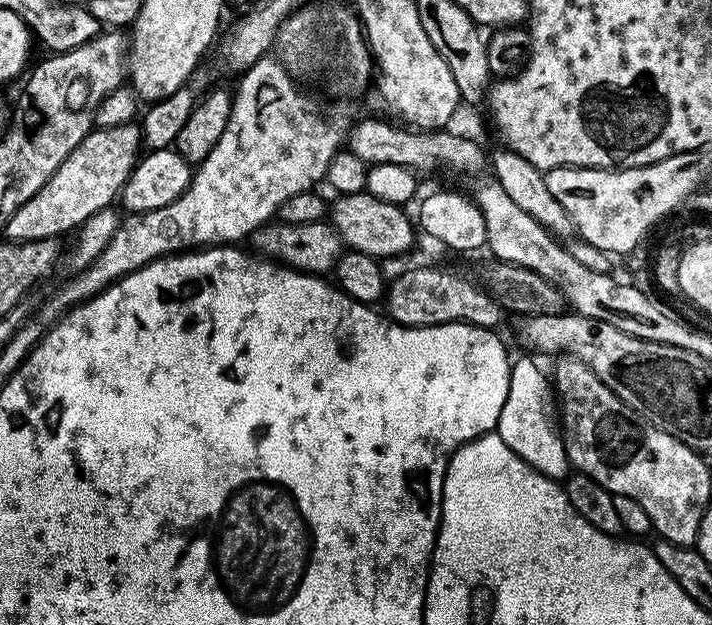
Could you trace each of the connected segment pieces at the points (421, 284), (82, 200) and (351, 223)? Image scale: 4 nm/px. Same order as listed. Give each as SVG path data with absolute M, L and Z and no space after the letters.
M408 268L396 281L389 283L386 288L388 300L387 315L397 324L406 328L421 328L435 324L473 324L479 328L495 329L500 320L502 305L496 297L488 293L487 288L476 284L468 276L455 272L452 268Z
M139 123L96 128L89 132L86 138L82 138L79 146L64 159L62 166L58 166L58 170L54 170L54 174L50 174L46 186L42 186L42 190L38 190L38 194L34 194L34 198L30 198L30 202L22 202L22 206L18 206L18 210L14 210L10 222L2 229L3 235L8 235L5 237L9 241L15 242L18 240L55 240L63 237L63 232L71 233L103 208L113 207L126 178L130 178L130 174L136 168L136 161L141 152L142 128Z
M367 190L340 196L337 201L330 208L330 223L351 251L385 258L384 256L400 256L411 246L414 220L404 213L407 211L401 205L382 202L382 198L374 198Z

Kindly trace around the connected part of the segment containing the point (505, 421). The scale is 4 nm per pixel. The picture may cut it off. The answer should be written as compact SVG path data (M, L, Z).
M532 360L515 361L510 374L510 390L502 406L498 434L518 458L527 462L535 472L560 482L569 475L570 461L564 448L564 437L558 423L558 404L546 372Z

